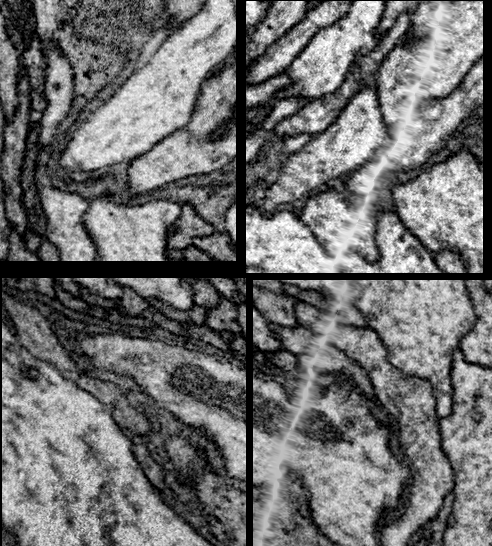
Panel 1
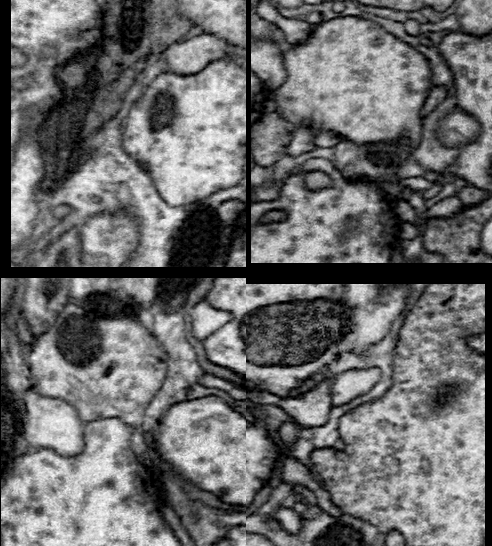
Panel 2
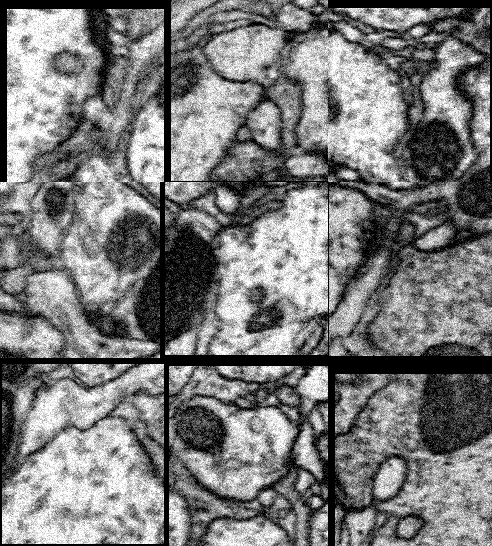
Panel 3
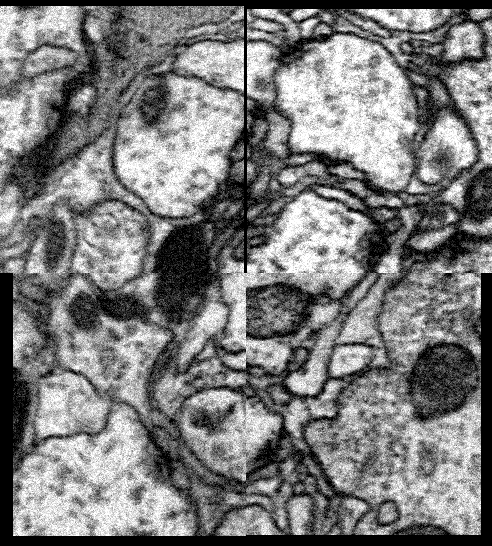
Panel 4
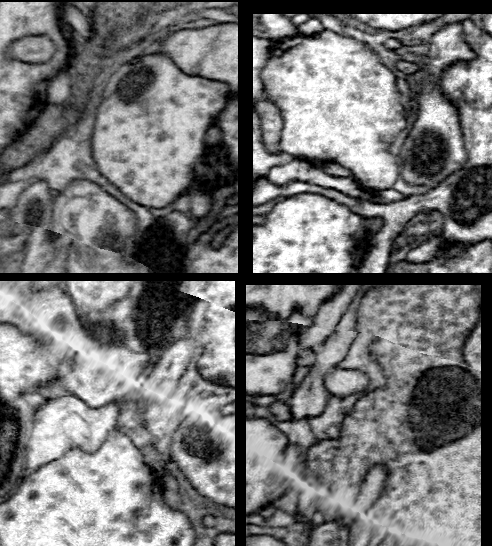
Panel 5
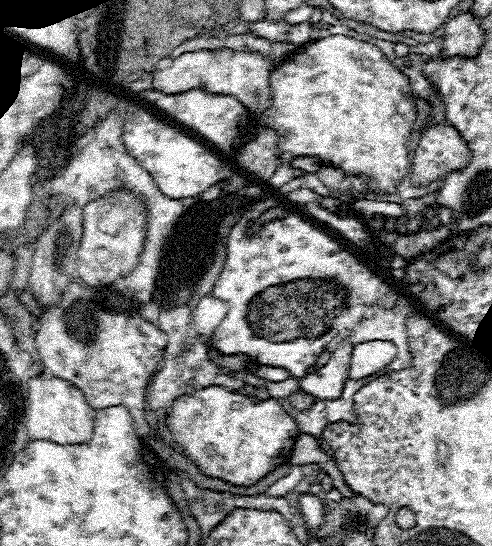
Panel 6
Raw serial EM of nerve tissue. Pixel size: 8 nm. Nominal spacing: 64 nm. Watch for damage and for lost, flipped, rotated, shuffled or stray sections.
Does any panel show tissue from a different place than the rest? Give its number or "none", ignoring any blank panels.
1

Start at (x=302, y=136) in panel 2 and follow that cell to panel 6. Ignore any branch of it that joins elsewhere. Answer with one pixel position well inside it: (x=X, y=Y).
(x=286, y=174)

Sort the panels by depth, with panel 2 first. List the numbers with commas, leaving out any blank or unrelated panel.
2, 6, 4, 5, 3

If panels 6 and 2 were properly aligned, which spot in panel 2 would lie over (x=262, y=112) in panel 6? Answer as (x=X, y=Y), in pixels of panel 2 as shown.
(x=276, y=87)

